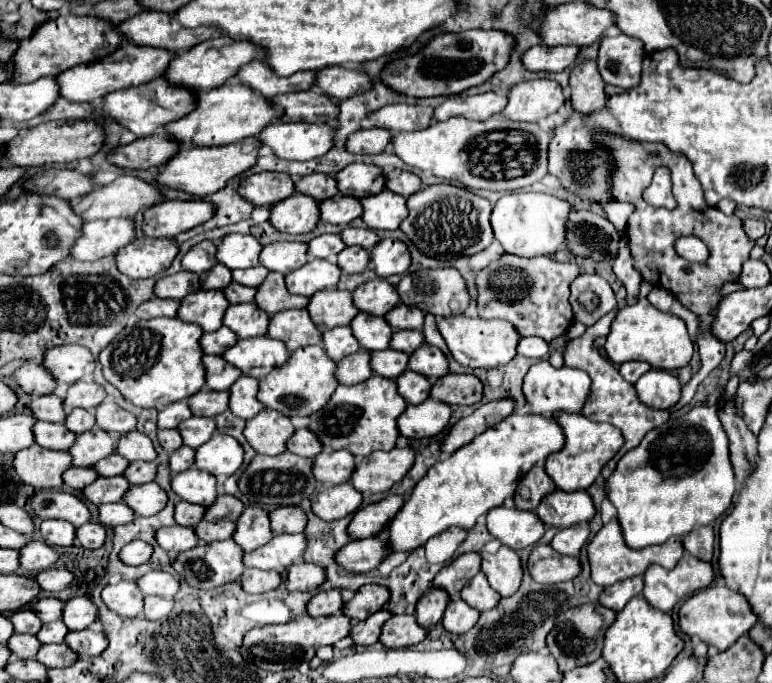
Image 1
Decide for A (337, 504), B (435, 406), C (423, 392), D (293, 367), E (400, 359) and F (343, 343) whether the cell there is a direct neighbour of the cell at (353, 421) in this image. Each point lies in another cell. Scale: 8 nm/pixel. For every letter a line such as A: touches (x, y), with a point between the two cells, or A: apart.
A: apart
B: touches (398, 419)
C: touches (400, 393)
D: touches (327, 401)
E: touches (385, 376)
F: apart

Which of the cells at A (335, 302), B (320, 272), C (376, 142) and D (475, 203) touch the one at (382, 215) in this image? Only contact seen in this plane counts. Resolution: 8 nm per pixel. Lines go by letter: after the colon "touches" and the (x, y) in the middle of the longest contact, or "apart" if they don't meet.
A: apart
B: apart
C: apart
D: touches (407, 213)

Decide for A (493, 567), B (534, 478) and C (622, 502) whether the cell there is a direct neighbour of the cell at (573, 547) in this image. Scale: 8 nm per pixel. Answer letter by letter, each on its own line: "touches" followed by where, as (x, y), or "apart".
A: apart
B: apart
C: apart

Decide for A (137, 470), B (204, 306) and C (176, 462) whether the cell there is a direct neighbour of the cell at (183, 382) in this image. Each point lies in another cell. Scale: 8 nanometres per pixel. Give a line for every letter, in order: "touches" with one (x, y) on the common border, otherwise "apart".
A: apart
B: touches (191, 322)
C: apart

